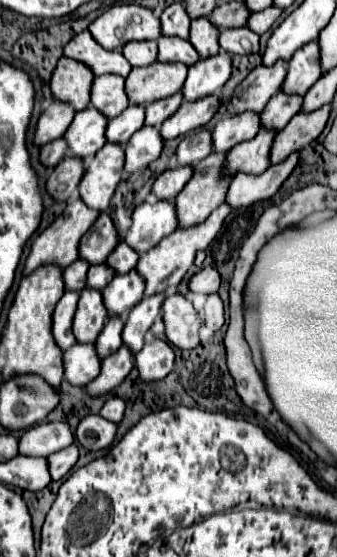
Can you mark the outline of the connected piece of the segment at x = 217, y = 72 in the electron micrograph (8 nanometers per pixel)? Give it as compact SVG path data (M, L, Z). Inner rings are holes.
M220 52L206 60L198 60L194 66L188 68L188 76L182 86L184 100L196 102L198 98L214 94L230 78L230 72L232 72L232 64L226 52Z

